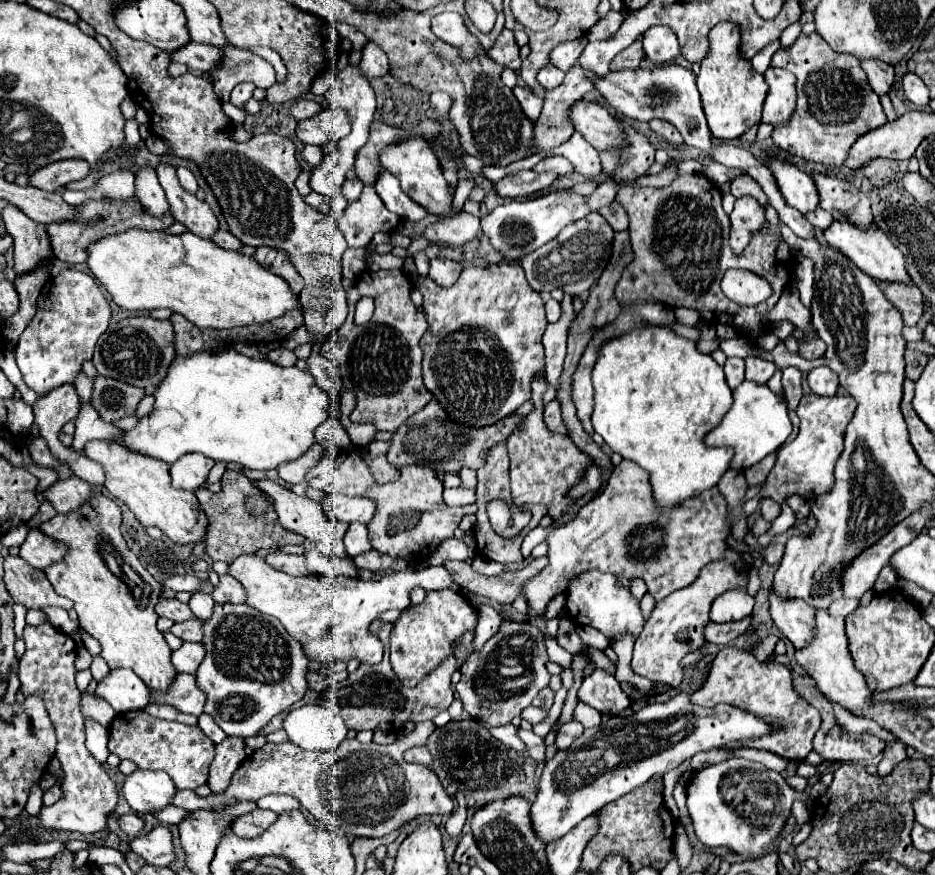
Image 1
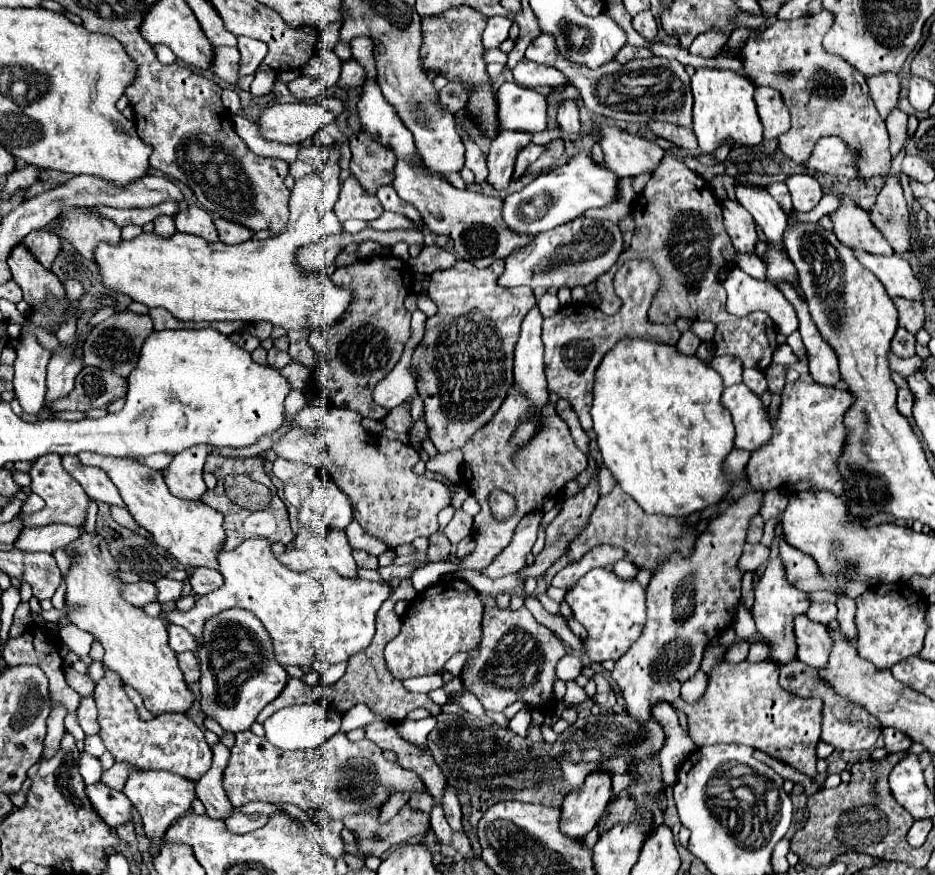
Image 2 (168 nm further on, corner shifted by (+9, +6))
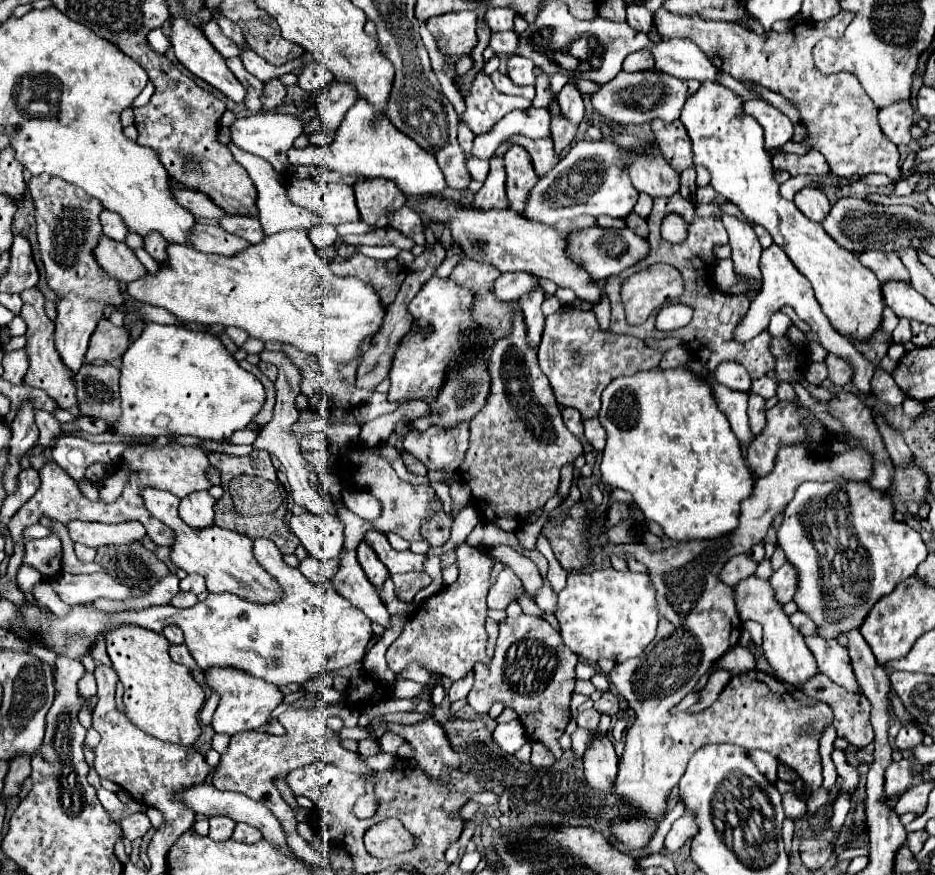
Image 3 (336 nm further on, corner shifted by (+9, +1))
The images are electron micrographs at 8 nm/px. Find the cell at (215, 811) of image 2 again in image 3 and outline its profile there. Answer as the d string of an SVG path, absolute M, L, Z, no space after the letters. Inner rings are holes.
M211 816L209 818L209 836L213 840L227 840L233 834L235 828L235 820L227 818L227 816Z

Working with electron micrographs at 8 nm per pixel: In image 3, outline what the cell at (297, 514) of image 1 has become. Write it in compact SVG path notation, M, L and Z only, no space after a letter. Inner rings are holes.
M343 550L339 554L339 570L333 576L333 586L353 606L363 610L371 622L377 622L385 628L389 626L389 612L379 600L377 588L369 582L369 578L365 578L355 550Z

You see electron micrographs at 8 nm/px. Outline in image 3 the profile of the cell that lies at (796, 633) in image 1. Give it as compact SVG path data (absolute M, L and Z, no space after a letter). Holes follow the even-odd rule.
M805 636L805 644L817 660L817 668L827 674L835 684L843 686L847 692L859 692L859 684L853 676L847 648L837 640L827 640L821 636Z

